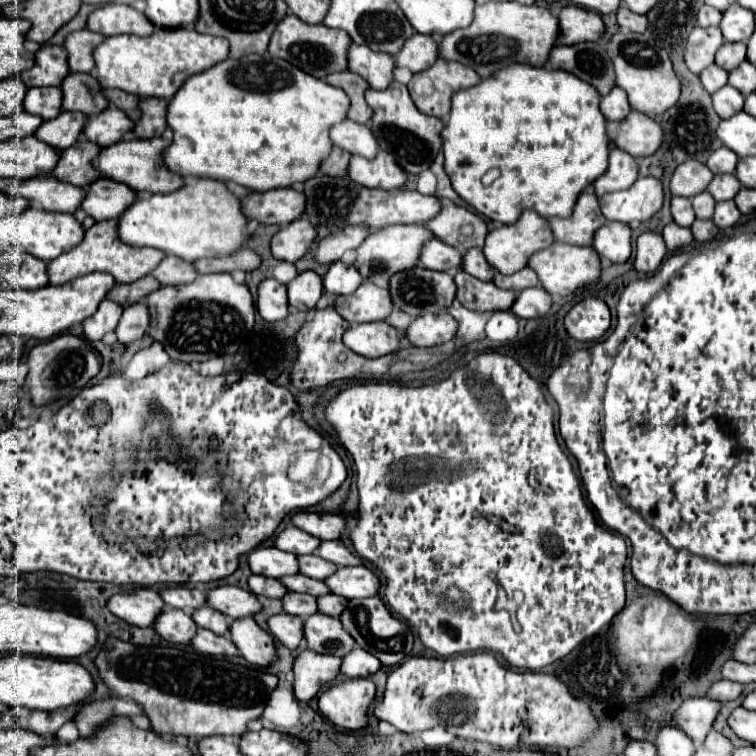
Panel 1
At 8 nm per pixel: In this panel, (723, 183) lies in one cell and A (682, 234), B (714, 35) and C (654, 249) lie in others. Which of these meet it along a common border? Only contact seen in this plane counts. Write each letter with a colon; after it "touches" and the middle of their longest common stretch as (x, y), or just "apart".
A: apart
B: apart
C: apart

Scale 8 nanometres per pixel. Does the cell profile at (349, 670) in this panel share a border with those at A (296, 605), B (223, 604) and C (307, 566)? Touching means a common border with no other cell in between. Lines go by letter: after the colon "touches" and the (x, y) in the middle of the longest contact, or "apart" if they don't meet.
A: apart
B: apart
C: apart

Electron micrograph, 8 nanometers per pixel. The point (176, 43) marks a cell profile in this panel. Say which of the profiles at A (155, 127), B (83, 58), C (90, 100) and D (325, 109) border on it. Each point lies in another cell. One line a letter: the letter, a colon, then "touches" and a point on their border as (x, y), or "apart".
A: touches (155, 97)
B: touches (93, 54)
C: touches (97, 81)
D: touches (195, 74)

